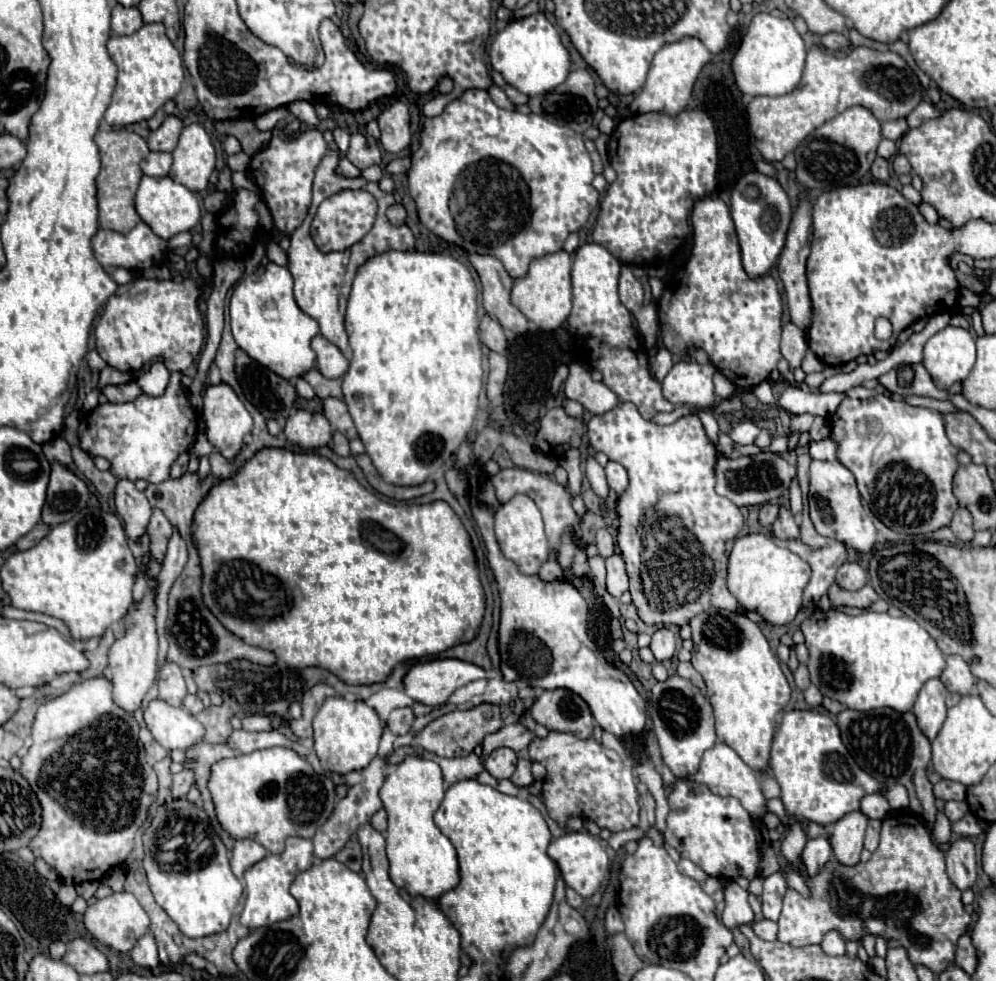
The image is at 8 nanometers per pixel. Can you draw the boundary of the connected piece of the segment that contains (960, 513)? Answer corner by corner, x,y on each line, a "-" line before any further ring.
961,506
961,508
955,512
955,518
953,518
953,522
951,522
951,530
953,530
953,534
955,534
963,544
969,544
969,542
973,540
975,530
973,530
973,518
971,518
969,510
965,510
965,508

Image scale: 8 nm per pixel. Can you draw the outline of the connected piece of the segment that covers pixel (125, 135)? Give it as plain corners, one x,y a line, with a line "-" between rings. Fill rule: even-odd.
113,128
109,132
97,132
95,144
101,152
101,172
97,176
97,200
99,200
99,224
105,230
113,230
119,234
127,234
133,226
139,224
139,216
135,212
135,192
141,182
141,160
149,154
147,142
125,128

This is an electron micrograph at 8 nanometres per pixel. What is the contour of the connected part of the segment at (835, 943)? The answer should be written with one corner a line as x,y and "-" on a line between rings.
831,930
829,934
825,934
825,938
821,942
821,948
829,956
843,956
845,954
845,940
841,938
841,934
837,930

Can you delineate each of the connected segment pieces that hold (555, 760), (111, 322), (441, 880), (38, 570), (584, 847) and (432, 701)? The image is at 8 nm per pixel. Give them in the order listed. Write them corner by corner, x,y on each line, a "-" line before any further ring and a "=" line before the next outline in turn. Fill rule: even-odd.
549,732
545,738
535,738
529,744
529,760
541,762
547,768
543,796
549,814
561,826
569,816
589,818
599,828
611,832
631,830
639,824
637,786
631,766
627,766
615,750
605,748
595,738
577,738
575,734
=
137,278
129,284
119,286
117,292
107,300
107,306
95,326
99,356
109,366
125,372
141,372
149,368
155,360
161,360
169,372
185,372
199,358
205,344
205,322
199,310
199,296
203,292
203,286
197,284
193,278
185,278
179,284
173,280
=
407,756
387,776
379,796
389,818
387,858
391,862
389,876
393,884
407,890
411,896
429,900
437,900
447,890
455,888
459,882
457,854
449,838
443,836
433,822
433,814
445,796
439,764
421,756
=
85,508
77,512
69,522
51,528
51,532
37,546
11,554
1,566
1,582
3,592
11,600
11,606
59,618
67,624
73,640
89,640
103,636
103,632
113,622
123,618
123,614
131,606
135,570
135,558
127,546
127,536
123,532
121,520
101,508
-
117,560
127,562
123,568
117,568
=
569,832
569,834
555,838
549,844
547,854
549,854
549,858
553,858
557,862
565,884
569,888
573,888
577,894
581,894
583,898
593,896
599,890
601,880
609,872
609,858
607,858
605,848
601,846
601,840
591,836
589,832
=
443,658
411,666
403,678
403,686
409,698
427,706
439,706
445,704
457,688
479,678
485,678
483,668
471,662

